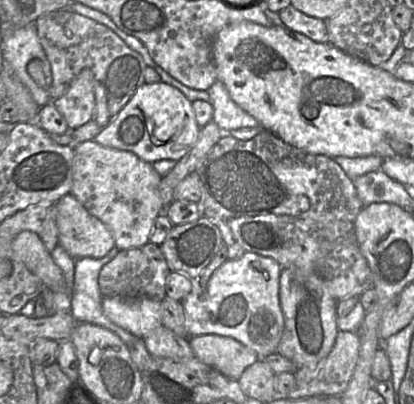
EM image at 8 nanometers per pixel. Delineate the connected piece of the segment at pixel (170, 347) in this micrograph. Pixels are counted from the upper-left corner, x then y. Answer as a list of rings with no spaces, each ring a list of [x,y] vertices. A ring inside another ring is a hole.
[[[161,325],[144,338],[147,350],[152,356],[170,359],[189,359],[195,357],[190,340],[180,337]]]

